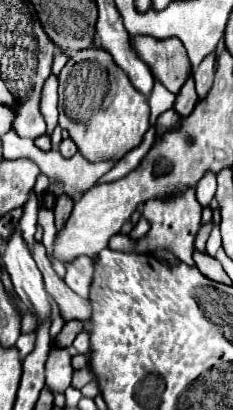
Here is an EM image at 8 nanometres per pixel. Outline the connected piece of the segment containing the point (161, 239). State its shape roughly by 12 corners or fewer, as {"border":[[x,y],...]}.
{"border":[[195,191],[169,203],[151,199],[143,217],[151,229],[141,241],[117,235],[115,251],[169,249],[193,265],[201,227]]}

